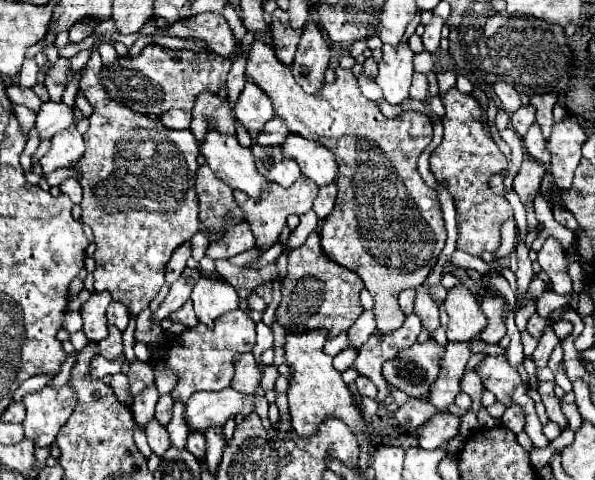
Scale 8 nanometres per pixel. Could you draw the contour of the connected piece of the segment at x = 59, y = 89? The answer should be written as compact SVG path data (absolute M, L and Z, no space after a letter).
M62 57L58 58L58 62L48 70L44 86L46 86L52 102L60 102L62 92L64 92L66 82L68 82L68 78L70 78L72 72L74 70L72 70L72 64L70 64L70 58Z

